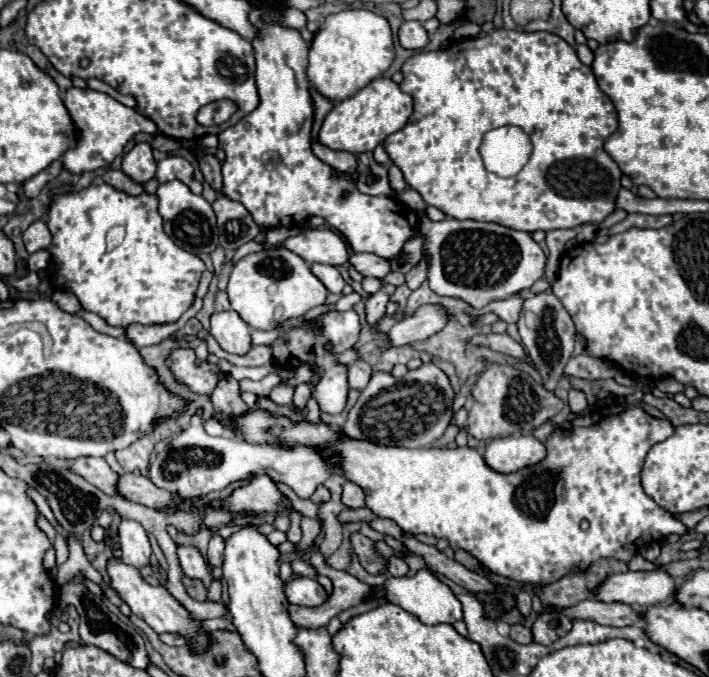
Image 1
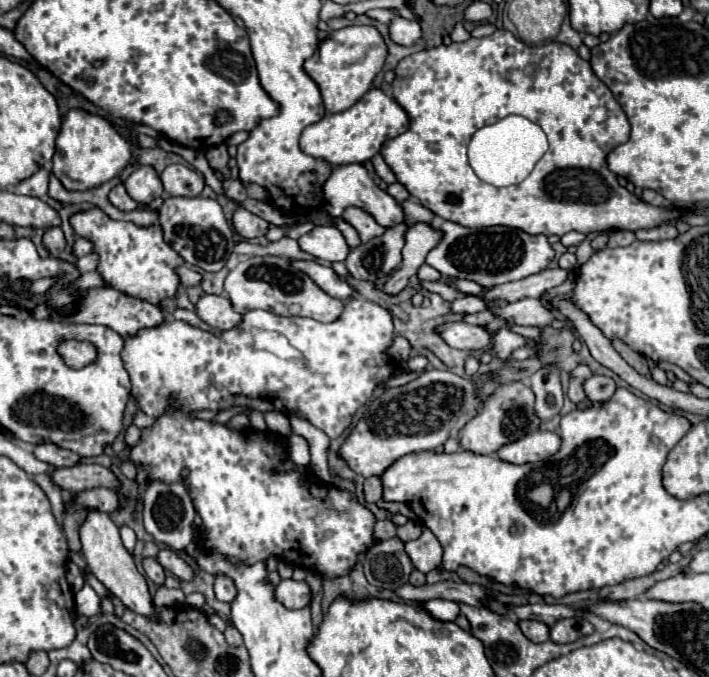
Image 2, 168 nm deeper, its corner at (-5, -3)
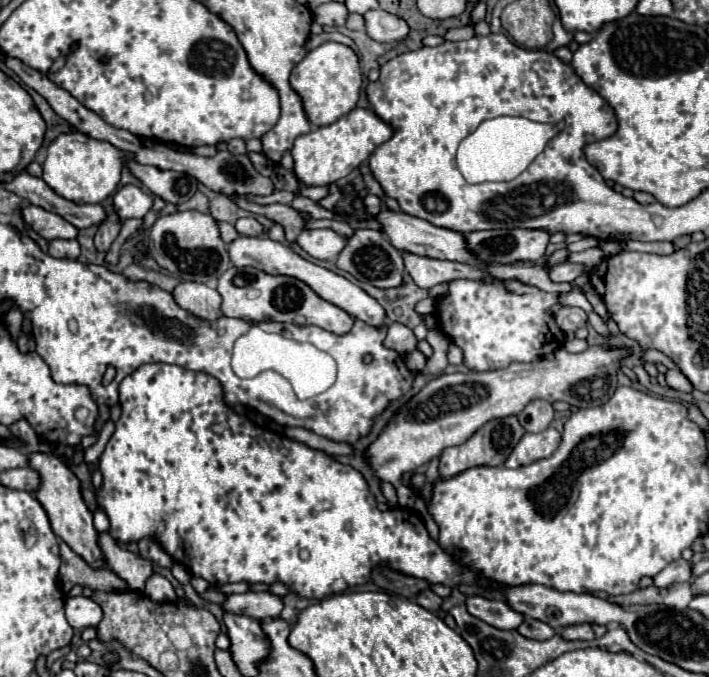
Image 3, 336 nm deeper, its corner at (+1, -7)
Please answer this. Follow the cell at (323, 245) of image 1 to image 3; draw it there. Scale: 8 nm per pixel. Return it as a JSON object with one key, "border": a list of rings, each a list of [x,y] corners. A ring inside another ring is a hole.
{"border":[[[329,228],[303,230],[297,238],[297,244],[317,260],[335,260],[345,246],[345,238]]]}

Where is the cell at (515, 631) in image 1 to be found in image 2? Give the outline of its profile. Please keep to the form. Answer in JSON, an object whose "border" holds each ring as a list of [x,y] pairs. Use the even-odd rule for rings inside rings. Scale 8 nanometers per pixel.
{"border":[[[527,620],[527,622],[519,622],[519,628],[531,642],[545,642],[549,638],[549,626],[543,622]]]}

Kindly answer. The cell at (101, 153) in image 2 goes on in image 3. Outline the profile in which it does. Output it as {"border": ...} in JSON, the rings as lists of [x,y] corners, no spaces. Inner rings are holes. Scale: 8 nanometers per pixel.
{"border":[[[81,132],[61,134],[47,148],[41,178],[55,194],[59,194],[65,200],[71,200],[75,204],[101,204],[115,192],[119,184],[123,160],[125,160],[125,152],[117,150],[109,142],[95,140]]]}

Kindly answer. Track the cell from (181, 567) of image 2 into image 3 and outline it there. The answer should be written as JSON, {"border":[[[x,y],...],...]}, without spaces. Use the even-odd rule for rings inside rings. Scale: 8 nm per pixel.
{"border":[[[109,532],[99,534],[99,548],[105,566],[113,570],[121,580],[125,580],[131,590],[141,592],[147,578],[153,574],[153,564],[149,560],[143,560],[141,556],[135,556],[129,550],[119,548]]]}

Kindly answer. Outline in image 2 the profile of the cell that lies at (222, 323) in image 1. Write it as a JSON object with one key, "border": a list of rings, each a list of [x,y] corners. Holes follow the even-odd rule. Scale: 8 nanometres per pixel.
{"border":[[[205,294],[197,304],[197,316],[213,328],[233,330],[237,322],[241,322],[241,314],[237,314],[227,298]]]}

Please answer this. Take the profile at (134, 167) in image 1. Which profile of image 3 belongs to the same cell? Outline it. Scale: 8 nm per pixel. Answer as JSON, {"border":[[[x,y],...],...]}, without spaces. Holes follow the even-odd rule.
{"border":[[[123,186],[113,196],[113,210],[115,214],[119,214],[121,220],[143,218],[151,210],[151,204],[153,196],[137,186]]]}

